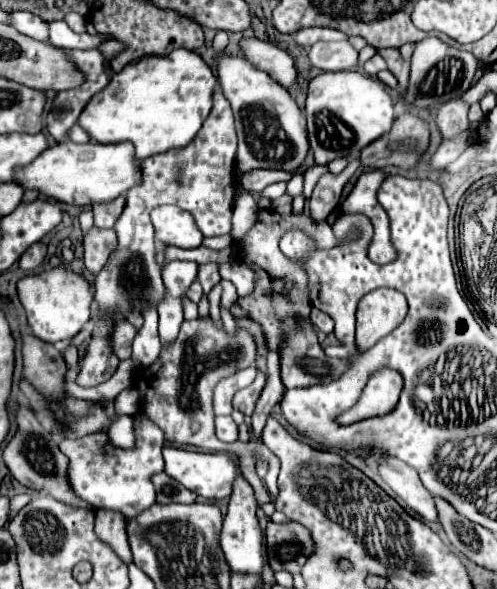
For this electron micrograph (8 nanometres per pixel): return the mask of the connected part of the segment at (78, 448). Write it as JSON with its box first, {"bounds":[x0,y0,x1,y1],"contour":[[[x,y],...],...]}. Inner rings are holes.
{"bounds":[59,413,165,521],"contour":[[[137,413],[135,419],[143,419],[147,427],[135,427],[137,445],[133,451],[125,451],[111,445],[107,434],[101,432],[83,437],[68,434],[59,443],[59,449],[69,459],[67,481],[73,493],[85,503],[91,503],[91,507],[95,509],[109,507],[121,511],[127,517],[127,521],[133,521],[139,513],[143,513],[147,507],[155,503],[155,489],[149,477],[153,473],[163,471],[163,455],[161,455],[161,449],[165,445],[163,431],[155,423],[151,423],[143,413]]]}

